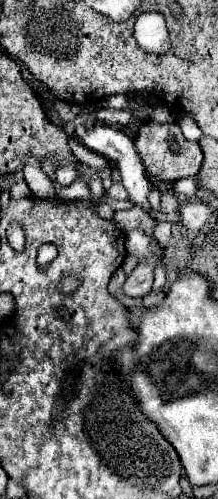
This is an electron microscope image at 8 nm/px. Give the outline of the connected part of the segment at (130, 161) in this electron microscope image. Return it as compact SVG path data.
M95 125L91 131L87 131L85 139L81 141L87 149L107 157L121 173L123 185L129 193L129 201L133 205L141 207L143 211L151 211L151 205L147 201L147 195L151 193L151 181L145 175L145 165L141 163L141 157L135 151L135 145L131 137L127 137L121 129L111 125Z

